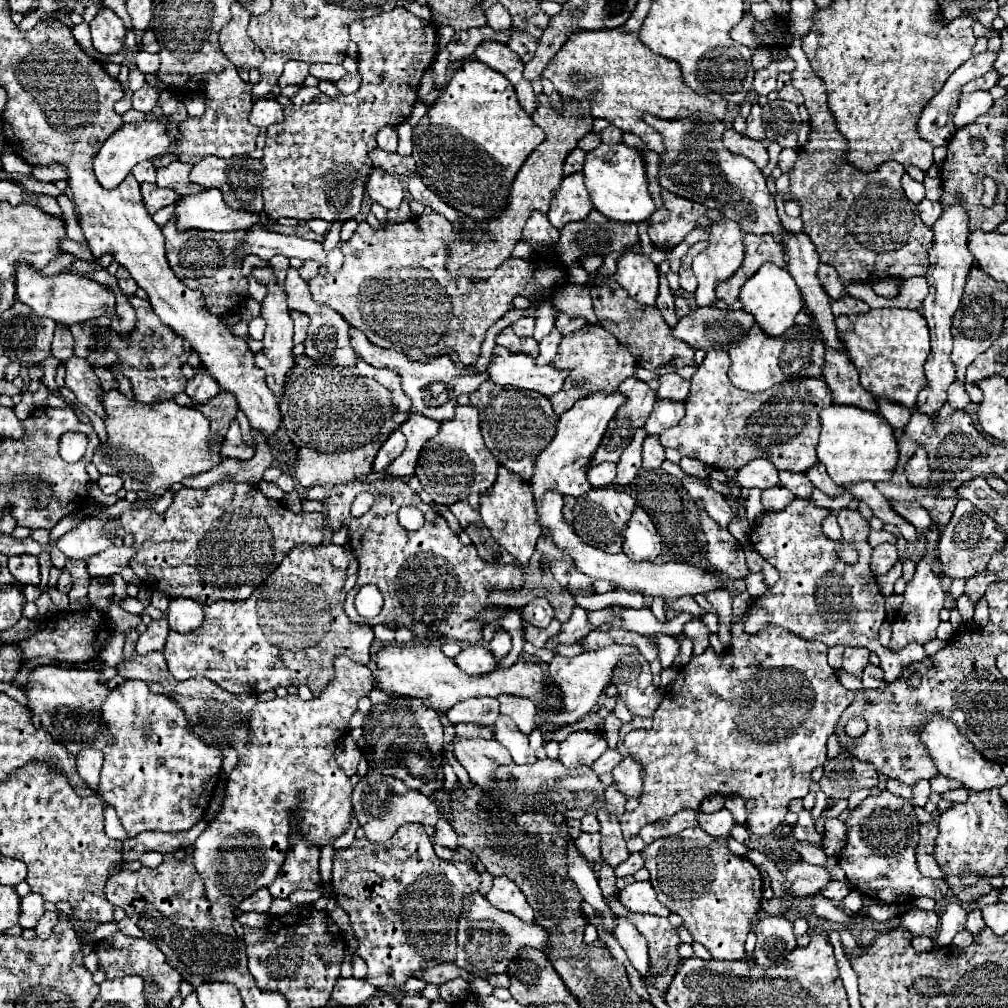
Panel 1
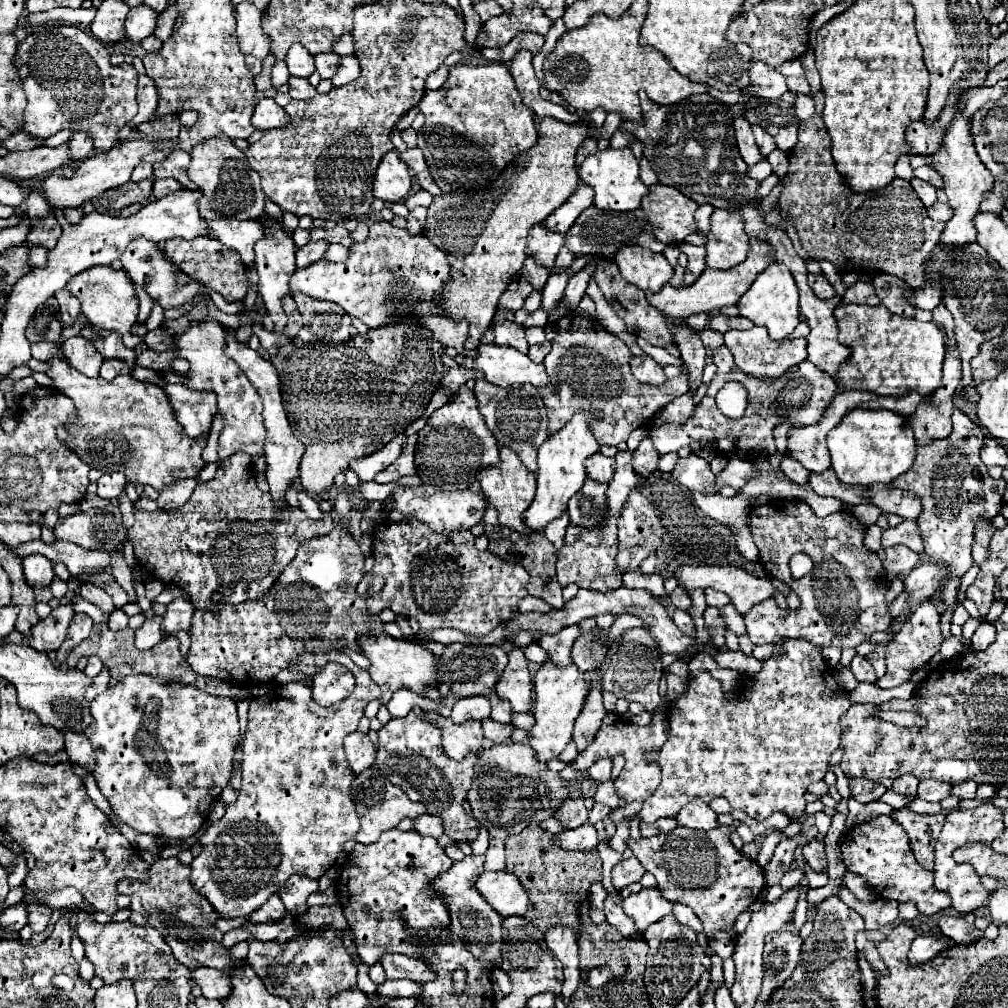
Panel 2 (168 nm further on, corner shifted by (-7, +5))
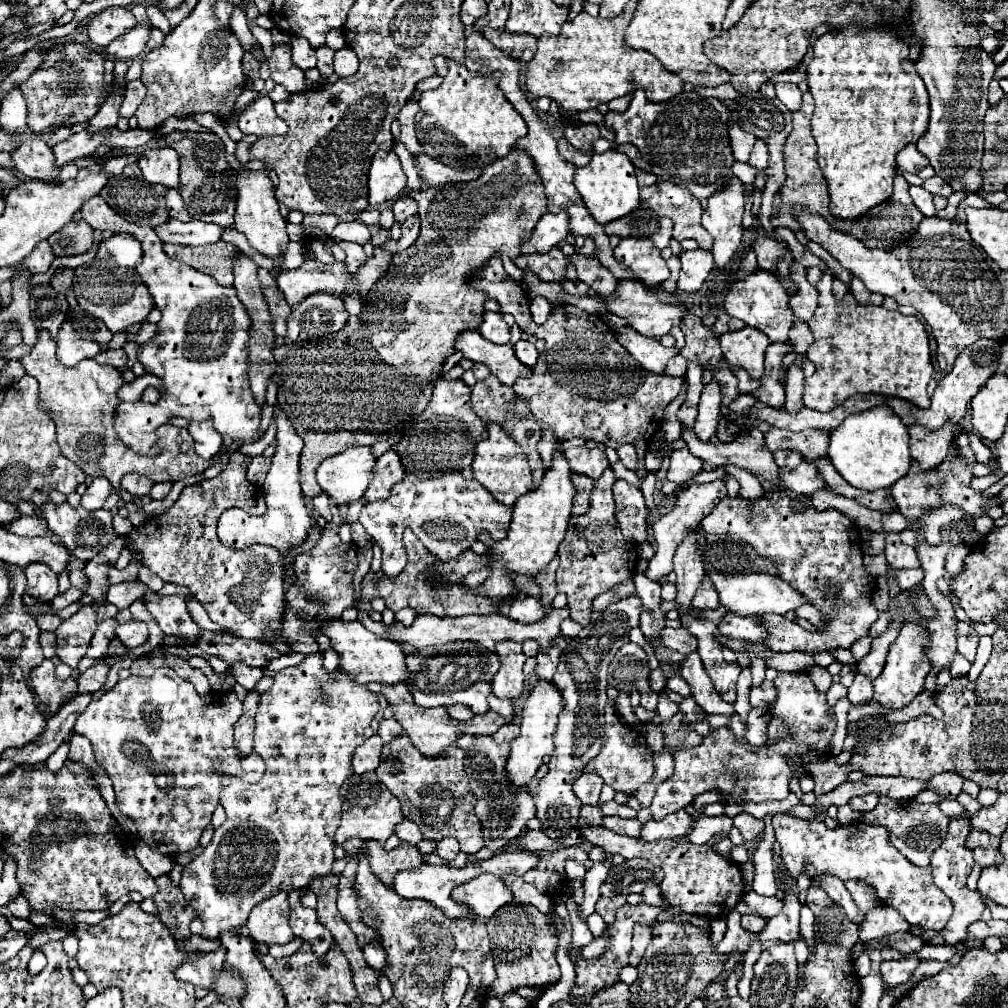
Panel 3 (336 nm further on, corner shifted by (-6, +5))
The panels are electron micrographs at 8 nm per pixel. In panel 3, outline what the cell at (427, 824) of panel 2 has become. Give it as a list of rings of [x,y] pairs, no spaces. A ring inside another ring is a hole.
[[[404,819],[398,823],[398,829],[394,829],[394,835],[400,839],[400,841],[406,841],[410,845],[416,845],[418,841],[422,841],[422,833],[420,833],[420,827],[410,821],[410,819]]]

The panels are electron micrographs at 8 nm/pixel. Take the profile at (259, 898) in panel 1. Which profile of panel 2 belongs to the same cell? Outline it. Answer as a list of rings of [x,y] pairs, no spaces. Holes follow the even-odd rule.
[[[275,893],[267,899],[265,905],[261,905],[255,913],[251,913],[249,921],[251,923],[267,923],[267,921],[277,921],[285,915],[285,905],[281,901],[281,897]]]

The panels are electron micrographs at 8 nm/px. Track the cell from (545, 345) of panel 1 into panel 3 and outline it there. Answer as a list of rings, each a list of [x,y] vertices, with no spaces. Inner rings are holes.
[[[518,341],[518,343],[514,345],[514,355],[516,355],[518,361],[520,361],[522,365],[526,365],[526,367],[534,367],[536,361],[538,361],[538,351],[536,351],[536,347],[534,347],[532,343],[528,343],[528,341]]]

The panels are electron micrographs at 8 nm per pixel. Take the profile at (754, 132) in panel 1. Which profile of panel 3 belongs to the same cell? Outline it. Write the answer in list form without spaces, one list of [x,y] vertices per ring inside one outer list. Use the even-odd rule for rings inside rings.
[[[760,139],[756,141],[756,145],[754,145],[752,153],[750,153],[748,165],[752,165],[758,171],[766,169],[766,165],[768,165],[768,149],[766,149],[766,143],[764,141],[760,141]]]

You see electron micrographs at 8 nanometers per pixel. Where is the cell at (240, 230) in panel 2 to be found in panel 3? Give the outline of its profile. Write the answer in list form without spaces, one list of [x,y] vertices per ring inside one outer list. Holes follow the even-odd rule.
[[[170,219],[162,225],[158,225],[156,235],[164,243],[174,243],[174,245],[204,245],[204,243],[216,243],[220,241],[222,227],[214,223],[204,223],[198,219],[192,219],[188,223]]]

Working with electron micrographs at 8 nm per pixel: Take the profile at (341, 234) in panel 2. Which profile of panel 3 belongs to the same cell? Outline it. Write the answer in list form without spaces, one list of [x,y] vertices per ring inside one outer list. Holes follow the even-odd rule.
[[[342,241],[338,243],[344,251],[346,251],[346,257],[348,257],[348,269],[350,273],[356,273],[360,269],[360,265],[366,263],[366,255],[364,255],[364,249],[362,245],[356,245],[356,243],[348,243],[348,241]]]

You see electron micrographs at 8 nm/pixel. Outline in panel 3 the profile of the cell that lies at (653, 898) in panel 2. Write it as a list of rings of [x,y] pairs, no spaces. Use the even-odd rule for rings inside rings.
[[[624,905],[622,909],[618,909],[616,913],[616,921],[612,925],[608,925],[606,929],[606,937],[610,939],[610,945],[606,947],[606,951],[602,953],[602,957],[598,959],[584,959],[580,957],[580,945],[566,945],[566,951],[574,963],[574,969],[576,969],[576,979],[574,979],[574,985],[570,989],[570,995],[588,995],[588,993],[596,993],[598,989],[606,989],[610,985],[614,985],[618,981],[618,971],[628,965],[628,955],[630,955],[630,939],[632,939],[632,929],[636,923],[642,923],[642,925],[652,925],[656,921],[656,915],[660,913],[662,909],[660,907],[652,907],[652,905]]]

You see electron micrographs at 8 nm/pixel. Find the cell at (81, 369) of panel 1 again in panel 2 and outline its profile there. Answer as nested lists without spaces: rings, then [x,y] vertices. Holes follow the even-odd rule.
[[[77,335],[67,339],[61,345],[61,351],[71,367],[75,367],[87,377],[99,377],[99,367],[103,363],[103,357],[99,355],[99,351],[93,347],[91,341]]]

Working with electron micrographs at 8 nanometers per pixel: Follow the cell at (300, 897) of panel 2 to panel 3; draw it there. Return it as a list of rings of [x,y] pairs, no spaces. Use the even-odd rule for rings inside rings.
[[[290,891],[288,893],[288,901],[290,901],[290,927],[294,931],[294,935],[298,935],[302,941],[306,941],[312,951],[316,953],[318,961],[324,963],[326,953],[332,949],[334,939],[330,935],[330,931],[318,923],[316,919],[316,911],[314,909],[306,909],[300,905],[300,895],[302,891]]]

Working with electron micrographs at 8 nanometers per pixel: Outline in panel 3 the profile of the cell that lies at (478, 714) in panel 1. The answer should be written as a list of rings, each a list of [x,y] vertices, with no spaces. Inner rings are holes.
[[[450,705],[450,707],[446,707],[446,711],[448,711],[450,717],[454,717],[458,721],[468,721],[468,719],[474,717],[474,713],[464,705]]]

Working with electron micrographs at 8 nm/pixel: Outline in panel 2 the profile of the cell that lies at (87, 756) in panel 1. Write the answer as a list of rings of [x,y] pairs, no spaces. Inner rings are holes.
[[[67,733],[65,735],[65,751],[67,751],[71,763],[81,765],[89,773],[95,769],[95,751],[91,749],[91,741],[87,741],[87,735]]]

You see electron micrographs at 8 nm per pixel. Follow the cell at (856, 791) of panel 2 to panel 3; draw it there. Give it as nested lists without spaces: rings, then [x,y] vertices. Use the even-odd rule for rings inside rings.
[[[870,793],[870,795],[864,795],[864,797],[854,797],[850,803],[848,803],[854,811],[860,811],[860,813],[866,813],[870,809],[874,809],[878,805],[878,795],[876,793]]]

